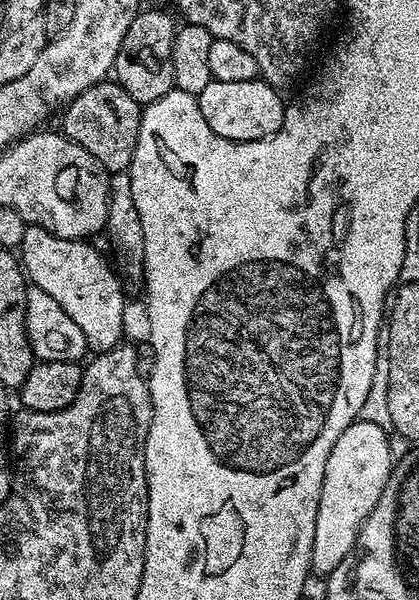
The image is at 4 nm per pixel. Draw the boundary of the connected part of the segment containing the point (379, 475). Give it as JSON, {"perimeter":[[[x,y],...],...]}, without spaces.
{"perimeter":[[[356,421],[340,433],[332,453],[328,453],[328,465],[324,465],[324,485],[320,489],[320,505],[316,513],[316,533],[312,541],[310,569],[315,576],[328,577],[358,546],[358,530],[364,525],[368,513],[376,509],[380,493],[390,479],[390,439],[387,428],[378,423]]]}

